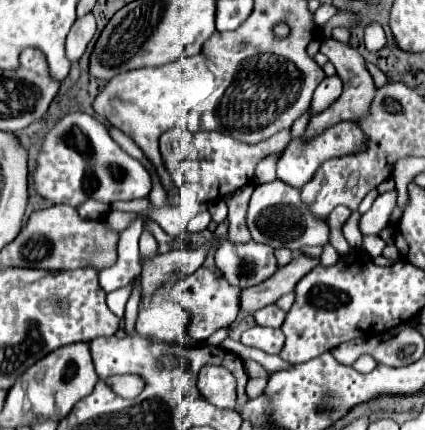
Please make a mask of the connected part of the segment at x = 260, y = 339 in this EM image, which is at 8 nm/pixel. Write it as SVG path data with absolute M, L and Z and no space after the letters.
M253 326L247 332L243 332L241 342L245 346L253 346L259 348L267 354L279 354L283 344L285 344L285 336L281 330L277 328L265 328L265 326Z

